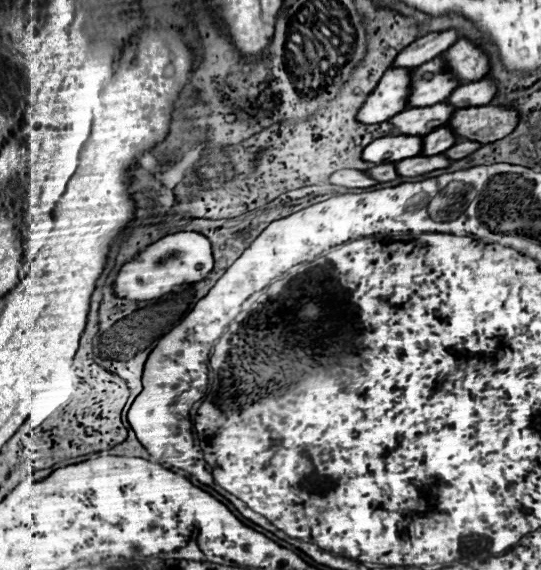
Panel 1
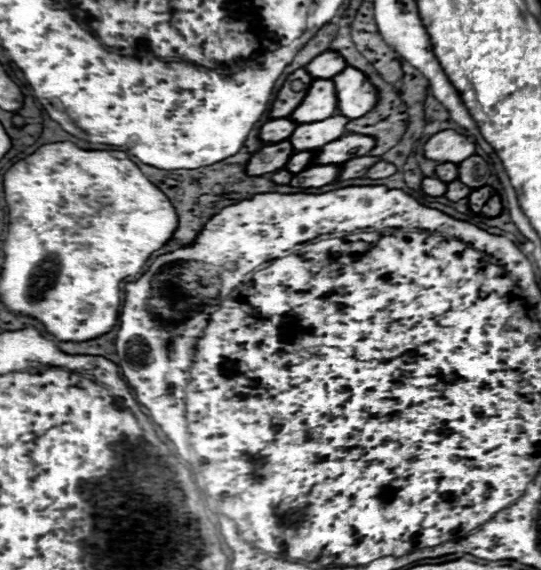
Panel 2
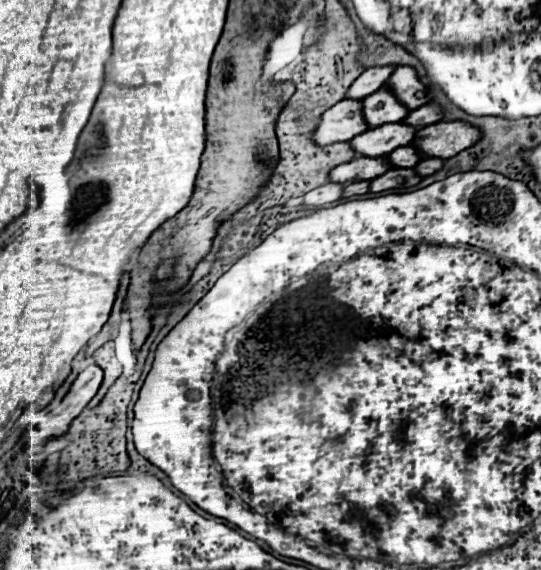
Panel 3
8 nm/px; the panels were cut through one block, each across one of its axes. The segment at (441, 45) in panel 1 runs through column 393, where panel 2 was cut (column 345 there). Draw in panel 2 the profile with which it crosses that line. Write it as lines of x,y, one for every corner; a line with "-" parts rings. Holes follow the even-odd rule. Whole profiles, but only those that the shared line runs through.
324,52
320,56
316,56
310,64
304,66
306,72
310,72
310,76
314,76
314,80
326,80
326,78
334,78
338,72
342,72
346,68
346,62
340,54
336,52

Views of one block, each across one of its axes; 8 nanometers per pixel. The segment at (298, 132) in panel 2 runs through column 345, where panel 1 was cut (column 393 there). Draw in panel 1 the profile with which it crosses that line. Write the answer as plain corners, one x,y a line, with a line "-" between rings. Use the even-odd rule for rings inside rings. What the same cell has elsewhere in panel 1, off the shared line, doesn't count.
436,104
436,108
412,108
412,112
400,112
388,122
394,126
392,132
396,134
426,136
428,132
444,126
452,114
454,112
448,104

